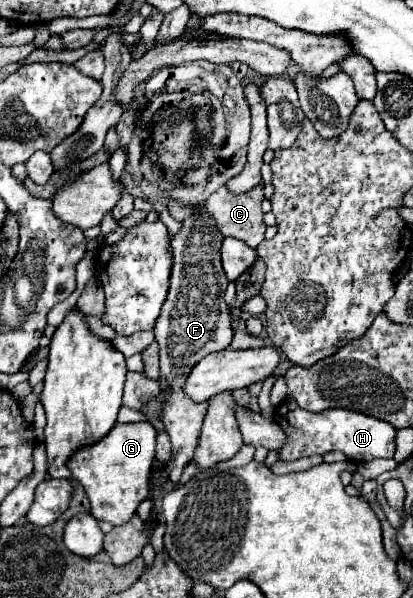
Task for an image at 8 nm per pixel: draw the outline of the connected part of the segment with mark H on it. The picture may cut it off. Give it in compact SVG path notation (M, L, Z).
M286 398L276 408L276 422L288 434L288 444L278 452L280 460L298 460L302 456L326 454L332 450L344 452L352 462L370 462L374 458L392 458L394 456L394 436L396 428L378 418L352 412L352 410L324 410L320 414L302 410L294 400Z

